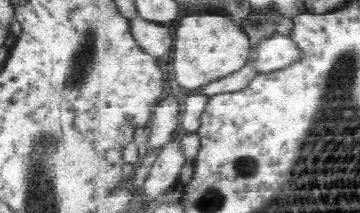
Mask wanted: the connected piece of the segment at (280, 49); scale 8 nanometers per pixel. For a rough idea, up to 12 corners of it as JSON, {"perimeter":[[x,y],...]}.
{"perimeter":[[276,33],[258,48],[262,73],[288,68],[304,58],[292,36]]}

